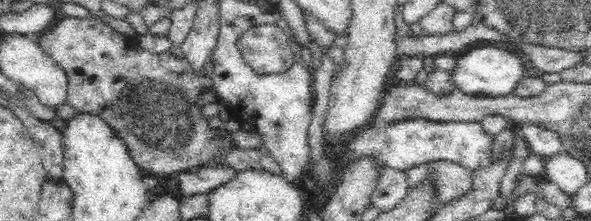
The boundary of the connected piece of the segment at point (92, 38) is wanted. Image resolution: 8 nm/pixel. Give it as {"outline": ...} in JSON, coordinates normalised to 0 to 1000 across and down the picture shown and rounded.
{"outline":[[[112,72],[88,136],[69,149],[61,186],[73,244],[88,262],[113,339],[112,466],[129,507],[168,516],[213,647],[235,765],[254,769],[262,796],[321,774],[349,747],[371,688],[379,688],[387,629],[393,638],[387,615],[381,624],[365,606],[367,575],[377,570],[347,534],[338,493],[345,480],[333,471],[335,443],[359,394],[357,271],[345,294],[343,321],[330,335],[313,262],[294,253],[288,231],[272,249],[245,231],[234,213],[227,176],[196,145],[166,72],[142,86]]]}

